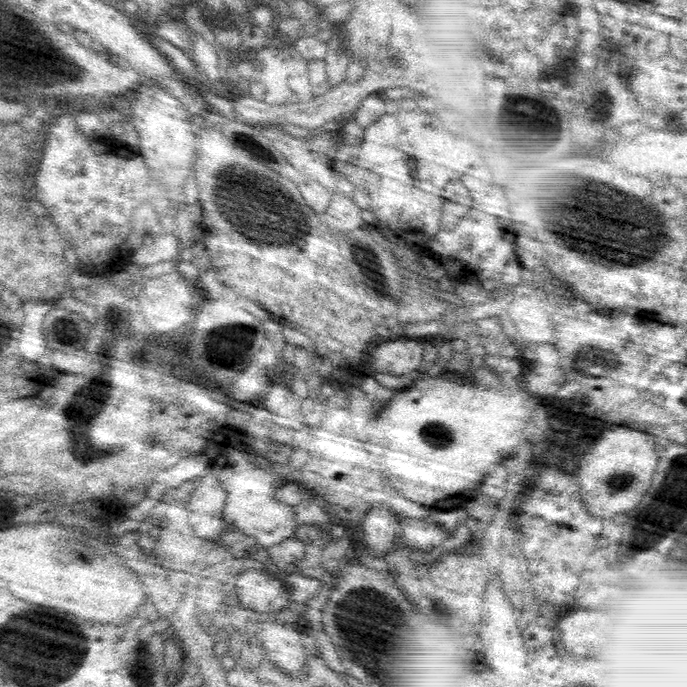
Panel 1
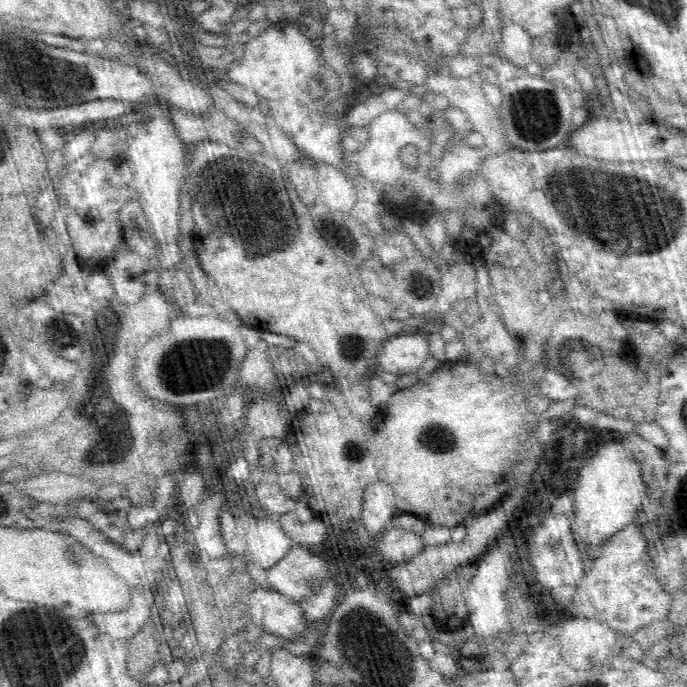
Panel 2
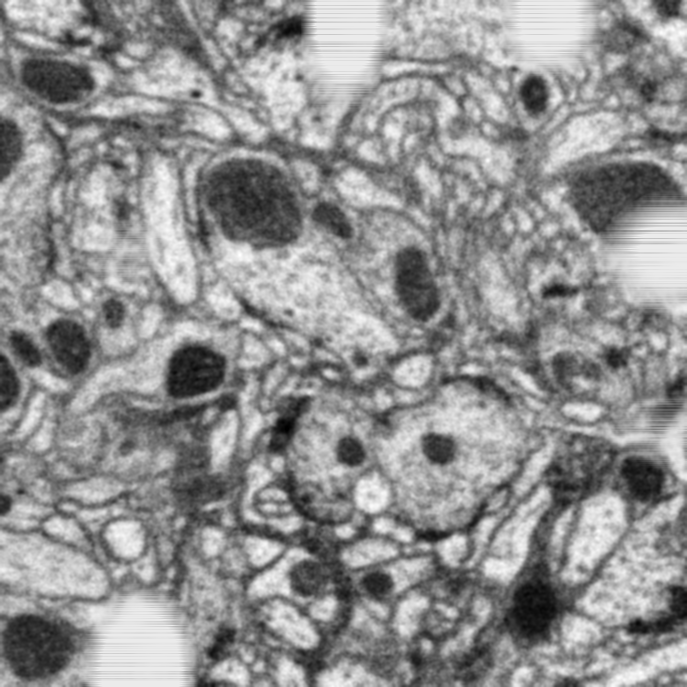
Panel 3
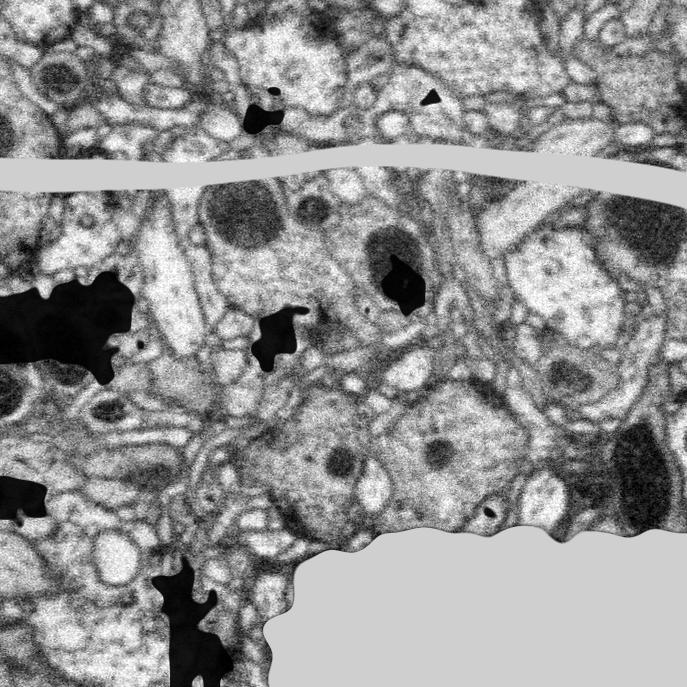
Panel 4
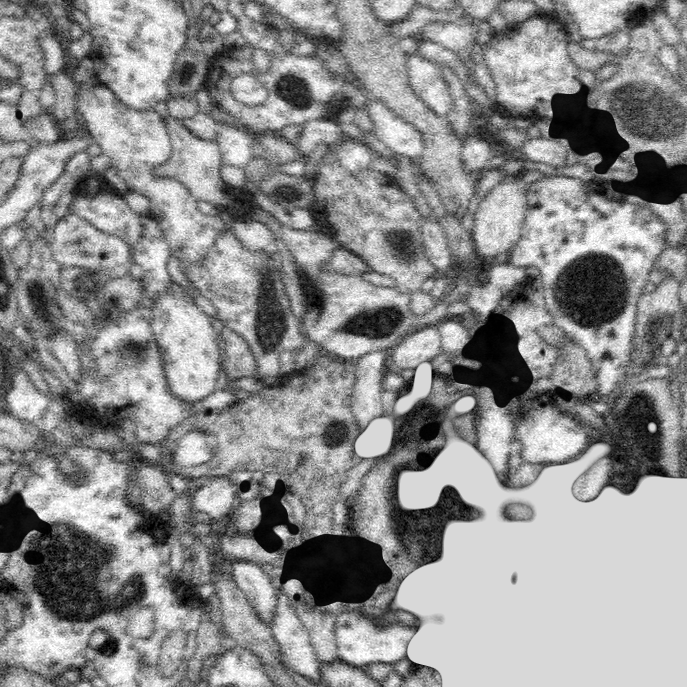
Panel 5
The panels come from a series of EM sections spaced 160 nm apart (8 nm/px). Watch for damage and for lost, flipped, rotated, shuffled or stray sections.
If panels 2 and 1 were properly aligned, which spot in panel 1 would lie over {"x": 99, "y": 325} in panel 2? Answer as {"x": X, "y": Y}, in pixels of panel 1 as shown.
{"x": 105, "y": 321}

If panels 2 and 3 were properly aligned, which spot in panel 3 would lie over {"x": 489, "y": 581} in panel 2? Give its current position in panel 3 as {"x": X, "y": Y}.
{"x": 486, "y": 580}

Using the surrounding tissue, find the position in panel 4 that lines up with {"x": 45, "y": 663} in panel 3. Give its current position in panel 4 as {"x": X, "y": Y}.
{"x": 42, "y": 679}

